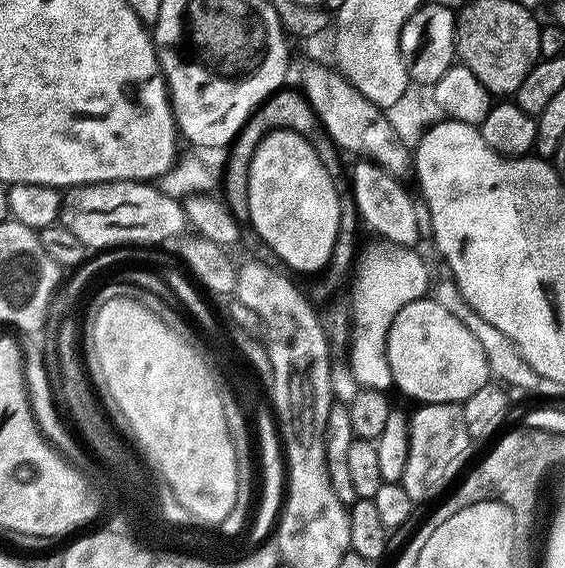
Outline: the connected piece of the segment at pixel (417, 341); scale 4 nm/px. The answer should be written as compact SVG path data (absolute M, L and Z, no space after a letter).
M433 297L414 300L396 313L387 337L387 357L393 386L419 399L417 402L422 405L463 404L476 389L492 379L488 357L484 357L480 341L476 341L444 305L436 305Z

